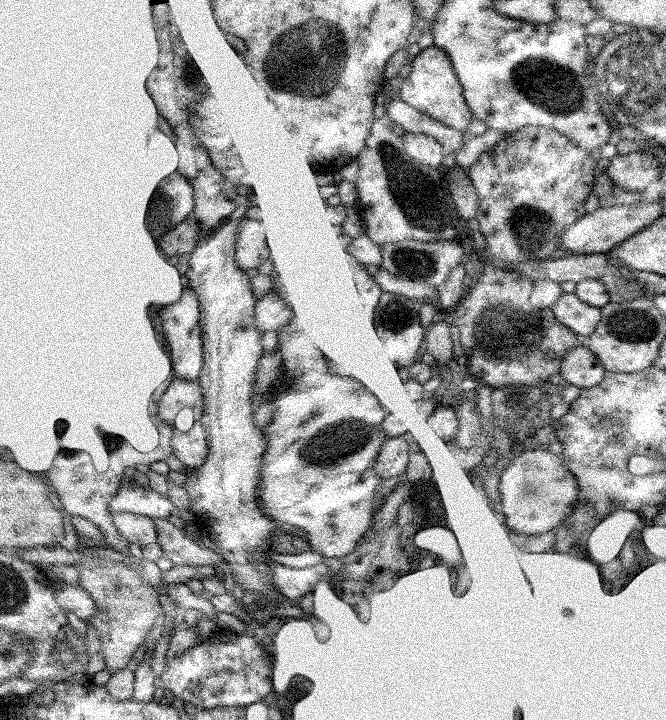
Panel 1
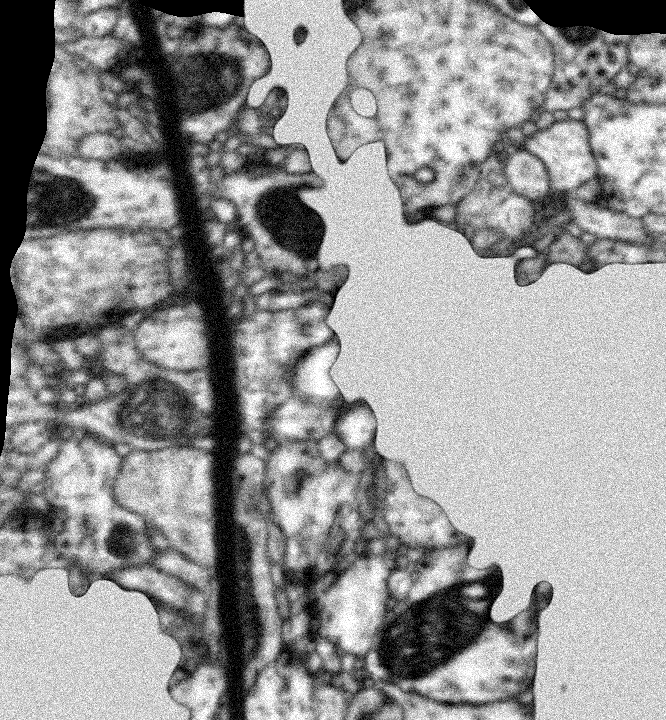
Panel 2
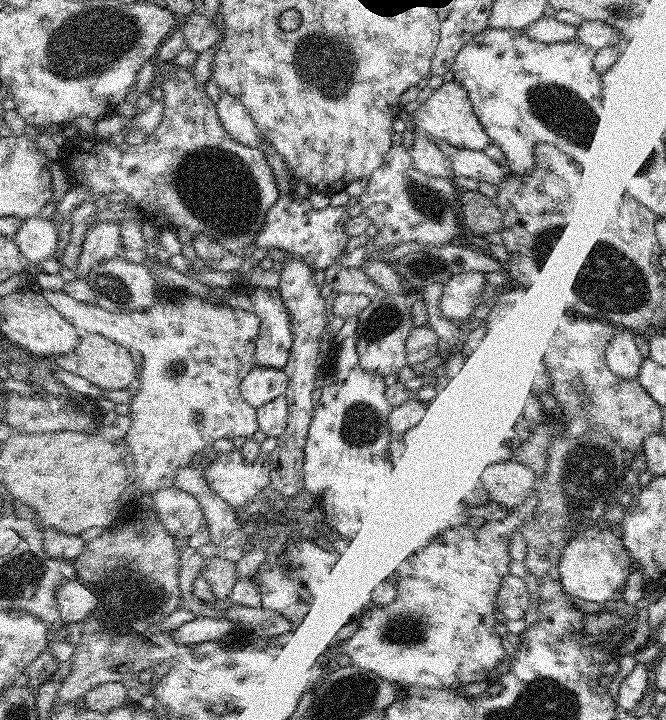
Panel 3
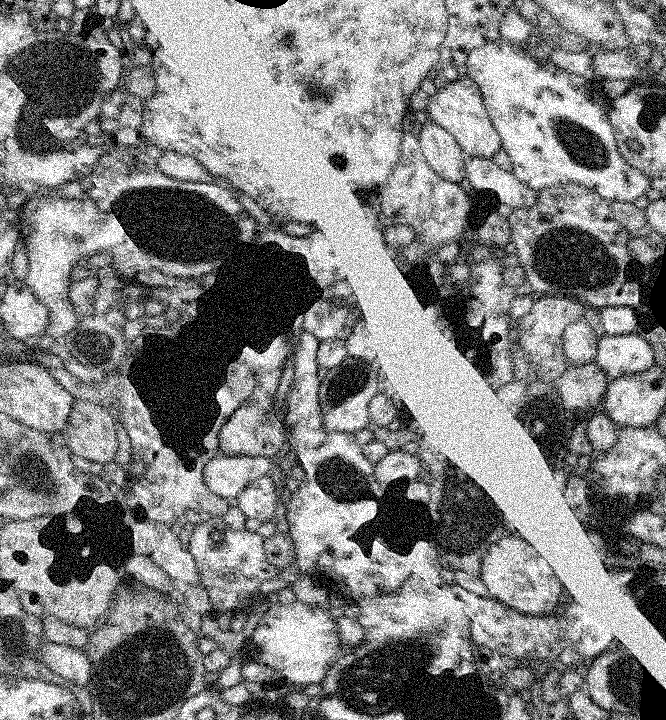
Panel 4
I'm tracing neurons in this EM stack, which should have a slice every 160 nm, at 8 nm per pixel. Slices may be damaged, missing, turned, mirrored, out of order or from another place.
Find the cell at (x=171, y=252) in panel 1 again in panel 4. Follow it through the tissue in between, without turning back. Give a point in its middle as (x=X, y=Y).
(x=322, y=259)

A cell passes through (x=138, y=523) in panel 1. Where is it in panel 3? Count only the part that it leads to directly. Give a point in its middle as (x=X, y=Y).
(x=178, y=511)

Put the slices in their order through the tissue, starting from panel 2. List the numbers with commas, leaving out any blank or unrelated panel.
2, 4, 3, 1

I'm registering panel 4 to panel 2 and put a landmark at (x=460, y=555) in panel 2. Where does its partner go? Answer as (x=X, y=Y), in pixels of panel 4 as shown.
(x=395, y=595)

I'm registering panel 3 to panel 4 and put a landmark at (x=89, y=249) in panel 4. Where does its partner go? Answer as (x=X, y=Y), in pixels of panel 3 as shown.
(x=122, y=180)

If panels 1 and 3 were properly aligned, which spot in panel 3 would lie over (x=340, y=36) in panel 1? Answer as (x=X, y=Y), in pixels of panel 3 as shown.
(x=366, y=49)

